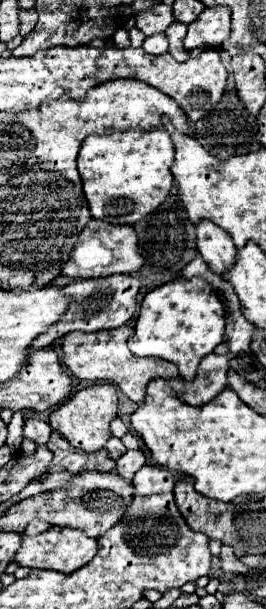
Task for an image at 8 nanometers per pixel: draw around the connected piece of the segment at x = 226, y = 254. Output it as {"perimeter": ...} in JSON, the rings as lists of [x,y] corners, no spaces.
{"perimeter":[[[209,220],[197,224],[197,250],[209,268],[219,276],[225,276],[235,266],[237,248],[231,236]]]}

